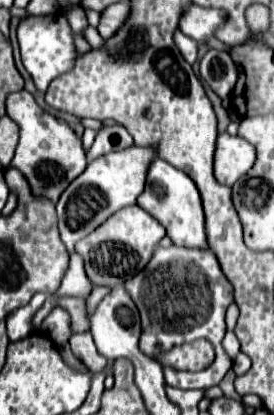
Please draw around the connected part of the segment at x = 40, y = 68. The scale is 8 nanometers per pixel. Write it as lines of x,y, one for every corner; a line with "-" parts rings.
31,16
21,20
17,28
17,38
21,46
21,60
25,70
31,74
35,88
45,94
49,82
57,78
63,72
69,72
73,68
77,50
73,46
73,36
71,36
71,26
67,24
65,16

